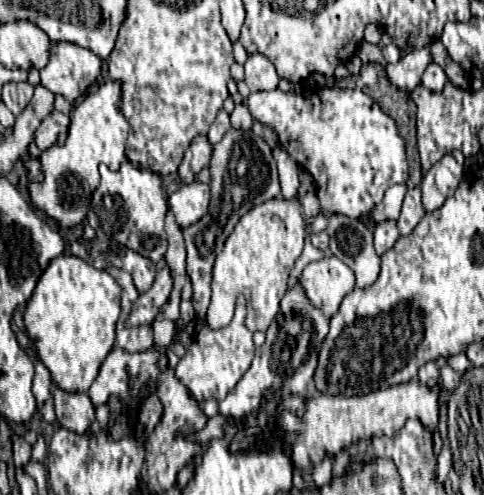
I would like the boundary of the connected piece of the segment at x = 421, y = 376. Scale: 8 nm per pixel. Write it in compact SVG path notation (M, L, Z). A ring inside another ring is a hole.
M434 362L424 364L424 366L420 368L420 372L418 372L418 380L420 380L420 382L436 382L436 380L440 380L440 372L438 372L436 364L434 364Z

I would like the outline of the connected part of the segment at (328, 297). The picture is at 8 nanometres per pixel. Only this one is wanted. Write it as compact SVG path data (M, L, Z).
M328 256L310 262L302 270L300 286L312 306L320 308L322 314L330 318L336 314L342 298L354 290L354 274L342 260Z

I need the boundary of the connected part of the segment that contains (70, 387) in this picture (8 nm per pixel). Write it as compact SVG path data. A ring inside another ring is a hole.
M62 254L48 264L36 282L36 290L24 308L24 328L34 340L40 362L48 368L52 382L64 392L86 392L114 346L116 322L120 318L120 286L90 262Z

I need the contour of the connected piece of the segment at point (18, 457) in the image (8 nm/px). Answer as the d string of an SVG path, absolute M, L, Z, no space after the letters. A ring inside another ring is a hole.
M22 436L12 438L12 460L18 468L30 460L30 452L32 452L32 446Z

